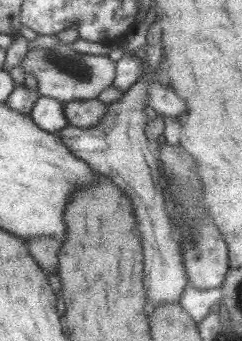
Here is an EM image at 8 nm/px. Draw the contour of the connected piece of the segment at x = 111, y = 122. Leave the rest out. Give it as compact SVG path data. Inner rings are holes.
M143 71L140 79L125 90L119 99L107 104L107 110L96 125L85 129L68 125L55 134L72 155L87 163L95 172L109 177L132 199L144 249L142 285L148 305L145 314L149 317L154 306L178 303L188 281L182 265L183 257L179 243L175 237L170 237L170 219L164 211L164 197L160 191L162 186L159 184L159 160L153 150L154 145L146 139L144 133L149 120L144 114L144 106L147 105L148 99L147 85L148 76Z

